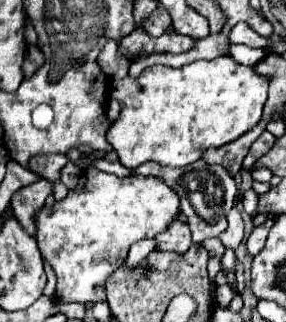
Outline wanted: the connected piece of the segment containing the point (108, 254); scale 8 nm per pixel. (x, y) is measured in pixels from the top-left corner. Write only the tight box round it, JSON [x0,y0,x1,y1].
[35,167,179,303]

